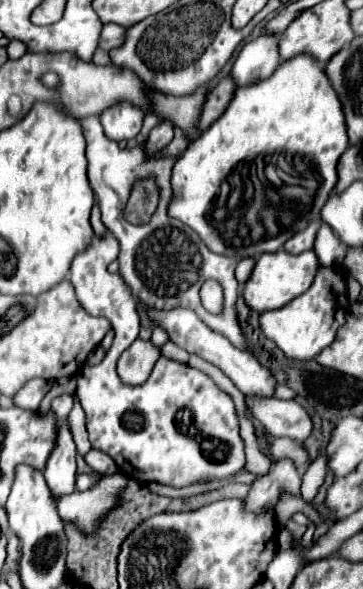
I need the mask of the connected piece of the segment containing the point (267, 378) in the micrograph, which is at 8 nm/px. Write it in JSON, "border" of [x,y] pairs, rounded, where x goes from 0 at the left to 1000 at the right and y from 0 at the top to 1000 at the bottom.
{"border":[[[482,523],[466,530],[410,526],[410,533],[438,553],[449,553],[466,564],[471,581],[510,591],[521,601],[543,601],[548,608],[609,625],[642,645],[642,652],[669,666],[669,672],[741,672],[741,676],[758,672],[763,645],[752,642],[752,635],[730,621],[719,621],[719,615],[691,598],[669,598],[669,594],[647,591],[620,570],[570,557],[526,526],[510,526],[510,523]]]}

